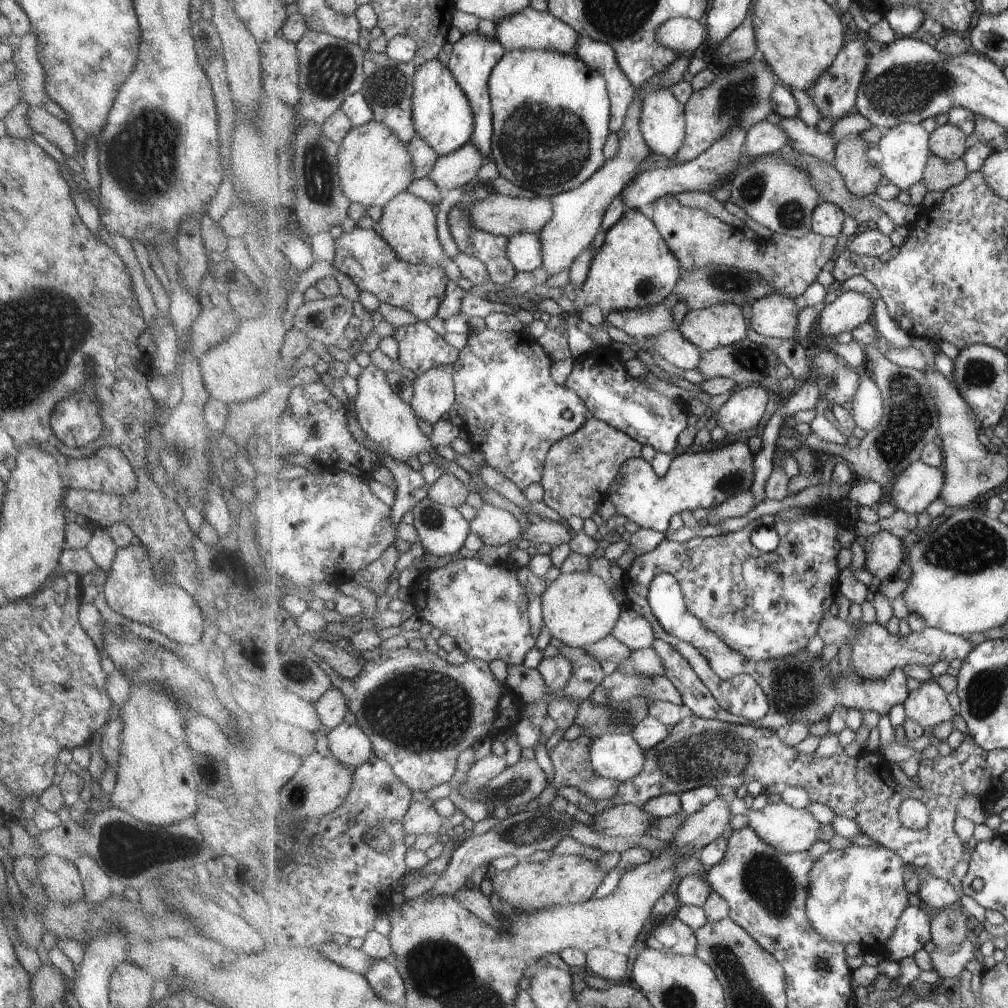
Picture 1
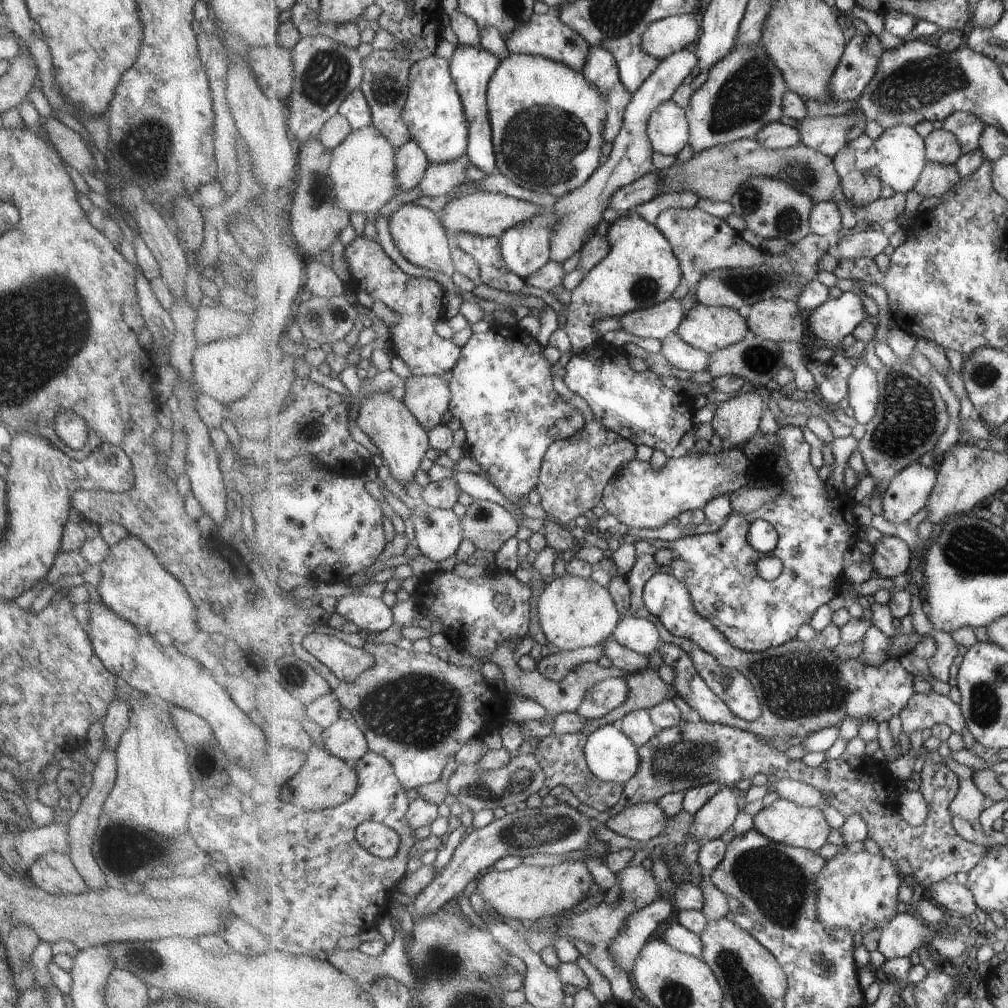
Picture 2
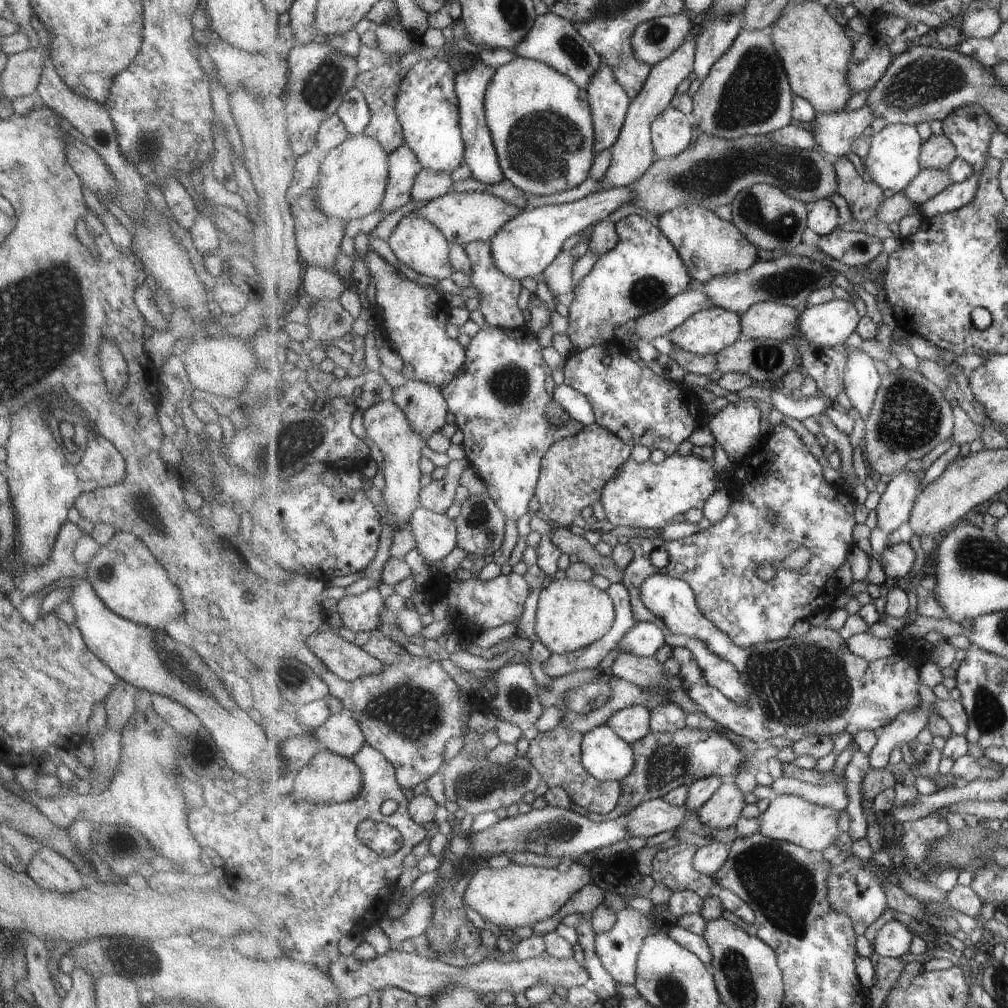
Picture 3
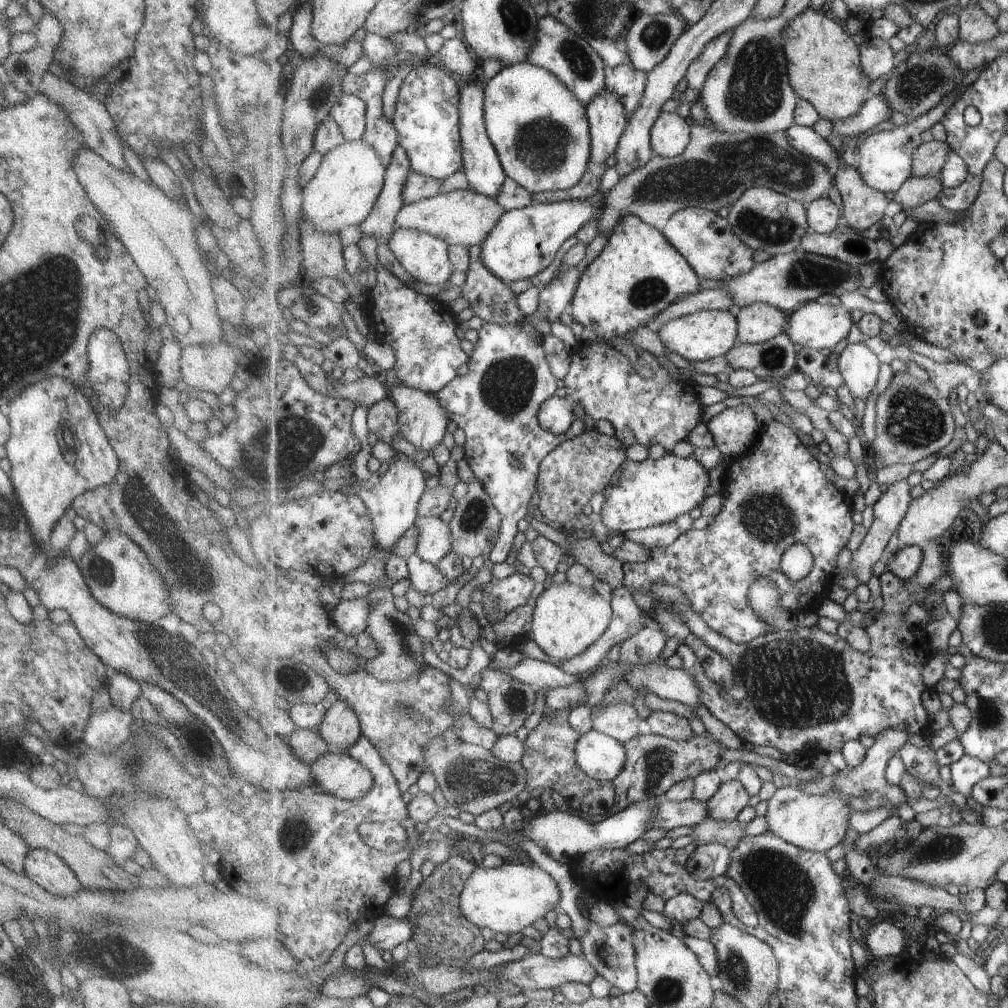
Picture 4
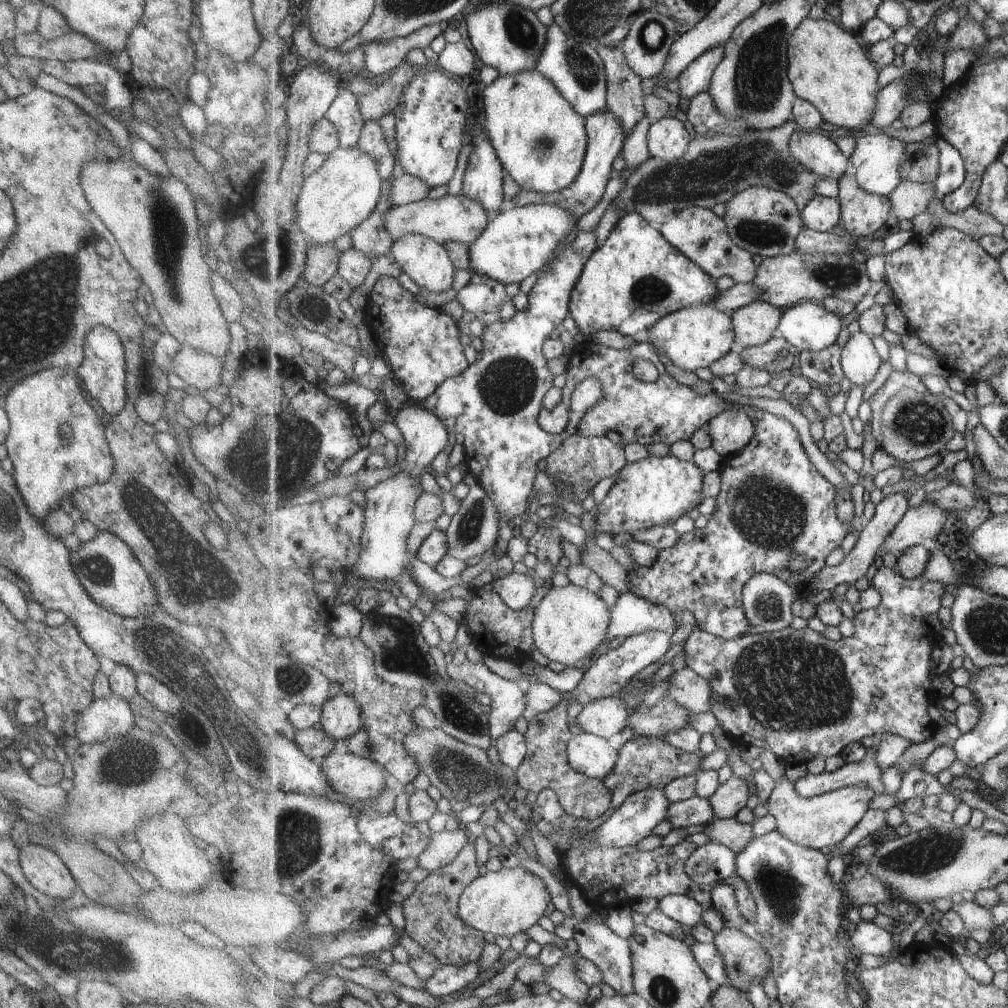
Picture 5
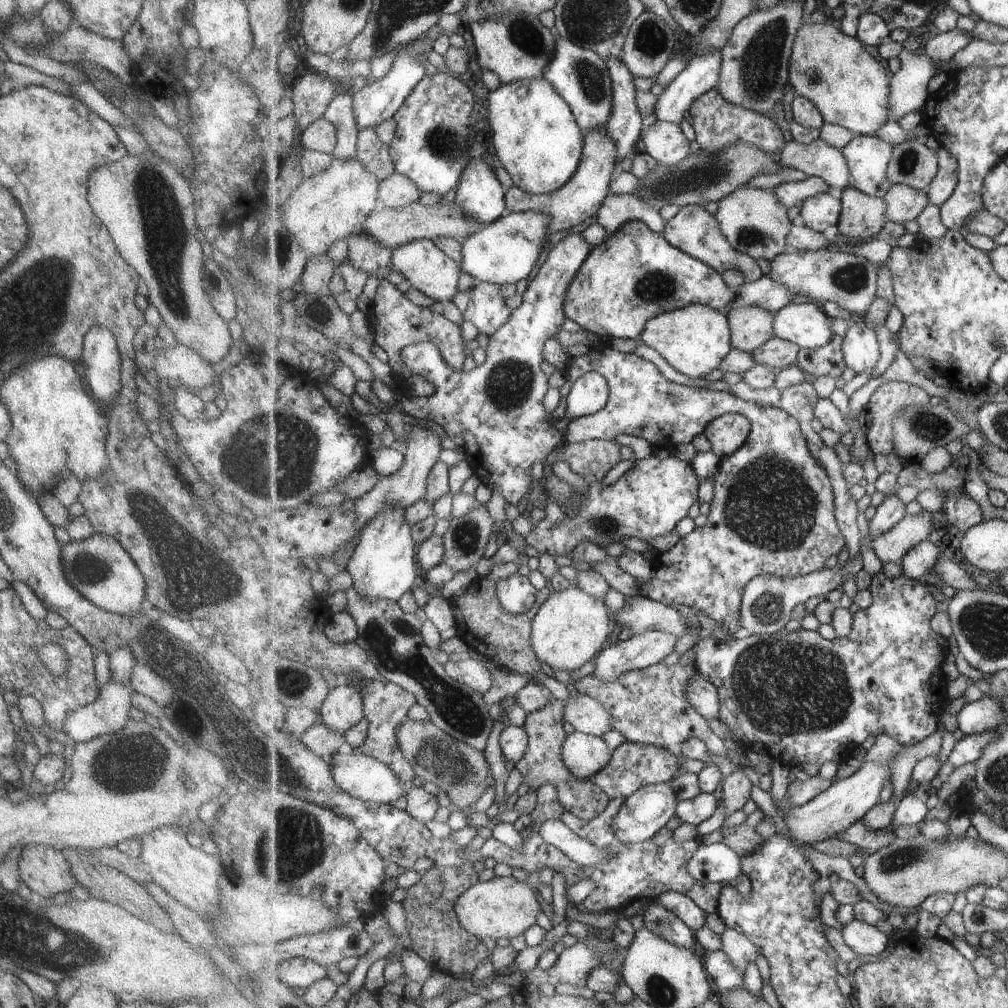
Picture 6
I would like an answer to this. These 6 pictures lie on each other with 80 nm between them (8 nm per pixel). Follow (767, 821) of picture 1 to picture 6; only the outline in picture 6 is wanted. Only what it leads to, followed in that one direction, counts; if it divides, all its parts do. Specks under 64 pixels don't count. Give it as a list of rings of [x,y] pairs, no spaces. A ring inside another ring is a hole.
[[[893,761],[887,766],[876,766],[867,762],[850,777],[833,782],[825,792],[817,795],[811,802],[804,805],[794,805],[789,792],[792,783],[788,774],[789,766],[775,762],[769,771],[775,782],[769,793],[773,804],[776,805],[776,810],[778,809],[781,814],[784,814],[783,821],[788,825],[792,838],[799,843],[814,846],[816,842],[823,842],[829,838],[839,838],[853,824],[863,820],[869,810],[879,802],[881,790],[893,778],[893,768],[890,766],[892,763]]]

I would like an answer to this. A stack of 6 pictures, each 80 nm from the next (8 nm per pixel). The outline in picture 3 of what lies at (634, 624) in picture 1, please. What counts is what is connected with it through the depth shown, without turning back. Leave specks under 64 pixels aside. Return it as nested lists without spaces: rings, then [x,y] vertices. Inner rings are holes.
[[[637,622],[633,630],[621,640],[619,650],[643,657],[653,657],[665,645],[663,630],[651,622]]]

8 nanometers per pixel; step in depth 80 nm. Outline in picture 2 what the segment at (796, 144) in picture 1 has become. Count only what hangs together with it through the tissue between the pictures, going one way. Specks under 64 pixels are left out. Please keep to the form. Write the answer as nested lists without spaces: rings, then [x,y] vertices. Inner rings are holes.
[[[814,116],[811,118],[805,118],[798,122],[796,128],[801,132],[803,136],[803,142],[801,145],[809,146],[817,152],[821,152],[830,158],[835,158],[845,146],[848,145],[847,133],[858,123],[859,118],[857,116]]]

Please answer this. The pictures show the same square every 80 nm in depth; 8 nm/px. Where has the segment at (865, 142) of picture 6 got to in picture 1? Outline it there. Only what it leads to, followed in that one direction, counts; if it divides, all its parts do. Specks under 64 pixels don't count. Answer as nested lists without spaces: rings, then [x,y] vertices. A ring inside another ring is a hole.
[[[903,123],[896,128],[891,127],[887,136],[883,134],[883,140],[878,142],[878,148],[881,148],[881,152],[885,154],[885,160],[883,160],[884,174],[893,184],[897,184],[901,191],[908,191],[913,184],[924,180],[928,160],[933,153],[930,138],[931,135],[923,128],[923,124]]]

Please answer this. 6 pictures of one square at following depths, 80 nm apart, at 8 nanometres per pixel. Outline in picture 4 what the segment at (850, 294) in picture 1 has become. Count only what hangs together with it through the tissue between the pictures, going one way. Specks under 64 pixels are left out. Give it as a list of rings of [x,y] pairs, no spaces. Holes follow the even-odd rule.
[[[813,301],[789,314],[785,332],[799,348],[832,349],[843,342],[857,323],[851,310]]]

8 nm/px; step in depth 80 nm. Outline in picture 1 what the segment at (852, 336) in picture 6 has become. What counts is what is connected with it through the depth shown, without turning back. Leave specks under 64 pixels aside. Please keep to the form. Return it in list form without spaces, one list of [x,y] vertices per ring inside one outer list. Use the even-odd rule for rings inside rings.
[[[869,375],[861,378],[862,383],[853,400],[851,413],[857,427],[868,433],[884,416],[884,400],[881,388]]]

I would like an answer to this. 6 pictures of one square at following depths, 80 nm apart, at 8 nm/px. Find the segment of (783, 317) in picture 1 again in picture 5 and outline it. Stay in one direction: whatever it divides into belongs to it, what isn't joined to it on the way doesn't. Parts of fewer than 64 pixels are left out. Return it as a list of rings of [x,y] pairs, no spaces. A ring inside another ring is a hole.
[[[753,301],[747,306],[732,313],[734,328],[736,329],[736,348],[754,347],[765,344],[772,338],[781,337],[780,322],[784,311],[767,301]]]

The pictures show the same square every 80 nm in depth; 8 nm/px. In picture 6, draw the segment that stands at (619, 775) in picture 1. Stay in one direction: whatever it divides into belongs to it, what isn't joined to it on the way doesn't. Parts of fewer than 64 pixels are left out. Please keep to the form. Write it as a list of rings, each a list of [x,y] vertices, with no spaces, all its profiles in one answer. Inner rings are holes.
[[[575,730],[564,742],[562,757],[575,776],[588,779],[603,771],[613,755],[603,738]]]

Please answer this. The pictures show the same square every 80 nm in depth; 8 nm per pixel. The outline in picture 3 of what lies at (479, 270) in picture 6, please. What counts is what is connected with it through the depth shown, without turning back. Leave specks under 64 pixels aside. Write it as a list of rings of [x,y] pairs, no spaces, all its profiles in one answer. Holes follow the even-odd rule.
[[[633,186],[618,187],[592,193],[569,204],[550,204],[539,208],[523,209],[513,220],[509,220],[504,228],[490,241],[493,260],[504,274],[509,278],[523,281],[536,278],[543,274],[556,258],[563,252],[565,240],[571,235],[581,234],[593,222],[603,221],[607,216],[619,210],[623,204],[635,200]]]

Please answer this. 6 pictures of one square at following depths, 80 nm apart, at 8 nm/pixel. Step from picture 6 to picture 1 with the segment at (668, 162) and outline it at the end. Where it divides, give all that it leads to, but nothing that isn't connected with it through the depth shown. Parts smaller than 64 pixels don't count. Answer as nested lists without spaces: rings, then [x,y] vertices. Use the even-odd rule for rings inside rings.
[[[671,89],[655,91],[644,102],[641,132],[652,152],[662,159],[674,159],[684,147],[688,135],[685,109]]]

